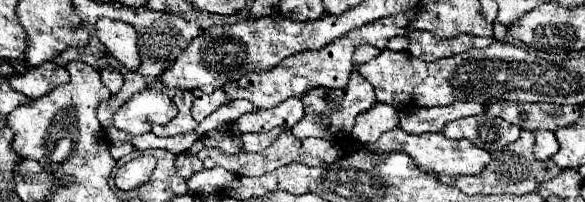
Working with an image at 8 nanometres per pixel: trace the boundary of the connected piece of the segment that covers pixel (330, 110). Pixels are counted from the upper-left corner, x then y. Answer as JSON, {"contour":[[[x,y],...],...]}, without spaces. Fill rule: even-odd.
{"contour":[[[371,45],[359,46],[353,55],[353,73],[349,77],[349,85],[345,89],[311,89],[305,93],[303,97],[303,105],[305,105],[305,117],[291,129],[293,135],[297,139],[305,139],[305,137],[321,137],[327,141],[337,141],[341,137],[349,137],[355,125],[355,117],[365,113],[367,109],[371,109],[375,105],[375,95],[373,95],[373,87],[371,83],[365,81],[365,77],[359,75],[357,67],[370,59],[377,57],[380,50]]]}

